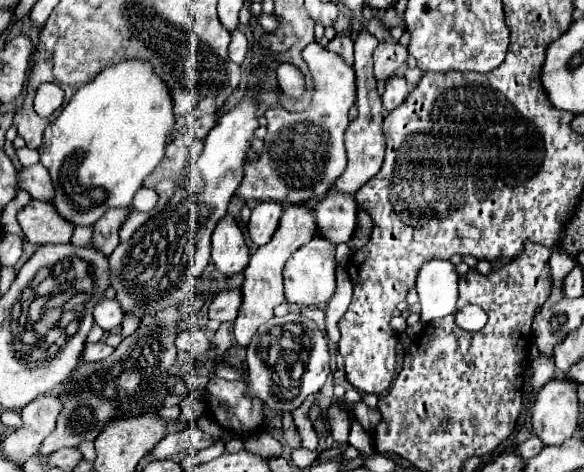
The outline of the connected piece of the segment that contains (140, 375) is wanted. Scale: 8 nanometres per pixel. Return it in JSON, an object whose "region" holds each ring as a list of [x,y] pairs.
{"region":[[[176,305],[156,313],[146,313],[140,319],[136,333],[126,337],[112,357],[76,367],[70,383],[60,391],[64,397],[64,411],[58,417],[56,433],[46,437],[40,447],[40,455],[50,455],[62,447],[78,447],[84,441],[94,441],[114,419],[158,413],[164,407],[164,399],[170,395],[168,377],[178,355],[174,341],[180,333],[180,321],[182,307]]]}

